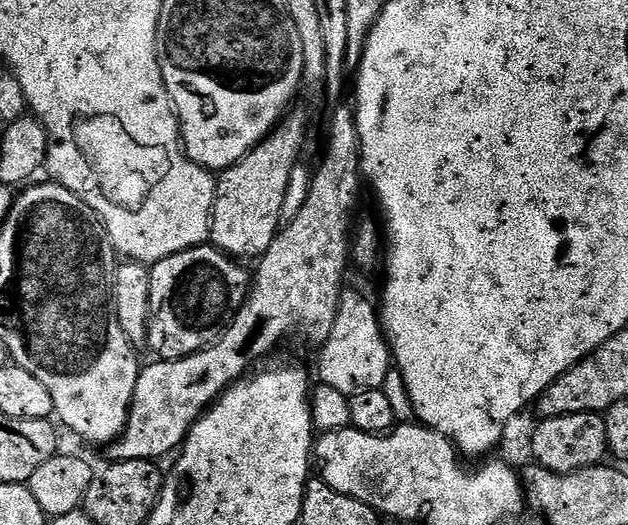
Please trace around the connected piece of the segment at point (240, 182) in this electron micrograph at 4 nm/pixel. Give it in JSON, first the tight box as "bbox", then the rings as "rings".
{"bbox":[209,111,306,261],"rings":[[[293,111],[239,163],[232,164],[217,176],[209,242],[225,255],[239,261],[257,260],[268,249],[268,245],[272,245],[283,226],[284,193],[288,193],[292,169],[299,166],[298,154],[306,139],[306,119],[300,112]]]}

